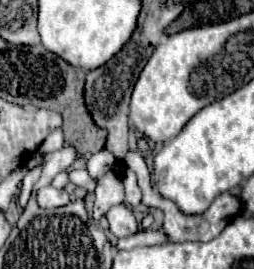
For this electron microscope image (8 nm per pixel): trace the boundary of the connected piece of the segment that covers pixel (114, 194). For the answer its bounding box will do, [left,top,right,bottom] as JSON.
[93,171,125,223]

